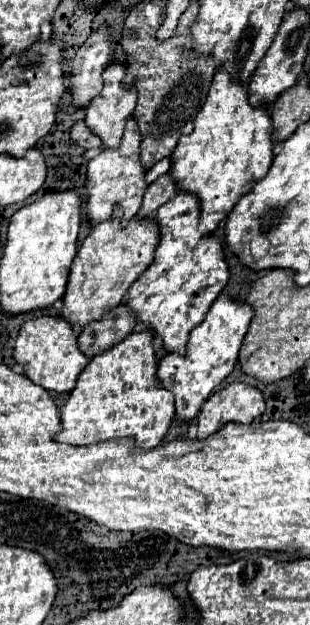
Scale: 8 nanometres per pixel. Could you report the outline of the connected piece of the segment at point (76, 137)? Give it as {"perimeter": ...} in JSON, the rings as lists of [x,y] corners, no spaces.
{"perimeter":[[[84,121],[74,123],[74,127],[70,129],[70,139],[76,145],[84,147],[84,149],[88,149],[88,147],[100,147],[100,139],[88,131],[88,127],[86,127]]]}

